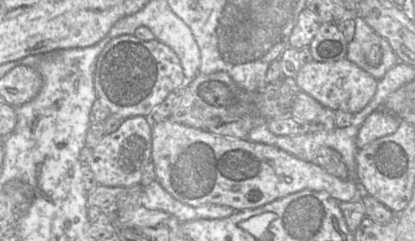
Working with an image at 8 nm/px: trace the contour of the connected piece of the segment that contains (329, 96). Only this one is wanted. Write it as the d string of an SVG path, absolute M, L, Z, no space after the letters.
M346 58L334 62L304 62L295 76L300 90L318 101L324 108L356 114L372 100L377 80Z

